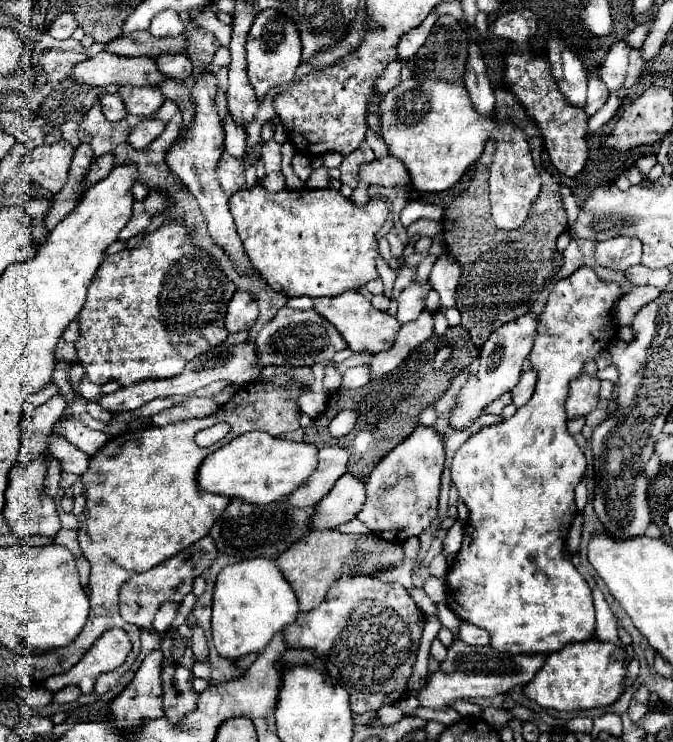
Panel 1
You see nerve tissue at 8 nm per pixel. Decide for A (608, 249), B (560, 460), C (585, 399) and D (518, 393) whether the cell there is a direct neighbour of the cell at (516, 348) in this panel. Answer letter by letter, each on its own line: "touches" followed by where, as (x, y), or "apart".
A: apart
B: touches (534, 339)
C: apart
D: touches (516, 382)

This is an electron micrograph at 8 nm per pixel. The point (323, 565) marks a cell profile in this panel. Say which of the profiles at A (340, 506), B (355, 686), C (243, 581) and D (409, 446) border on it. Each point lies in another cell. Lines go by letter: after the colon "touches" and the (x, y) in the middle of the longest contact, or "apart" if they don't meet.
A: touches (322, 529)
B: touches (333, 584)
C: touches (288, 584)
D: touches (384, 538)

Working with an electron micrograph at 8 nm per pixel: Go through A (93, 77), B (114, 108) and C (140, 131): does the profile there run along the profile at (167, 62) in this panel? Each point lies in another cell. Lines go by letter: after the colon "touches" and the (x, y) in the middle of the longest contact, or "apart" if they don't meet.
A: touches (161, 71)
B: apart
C: apart

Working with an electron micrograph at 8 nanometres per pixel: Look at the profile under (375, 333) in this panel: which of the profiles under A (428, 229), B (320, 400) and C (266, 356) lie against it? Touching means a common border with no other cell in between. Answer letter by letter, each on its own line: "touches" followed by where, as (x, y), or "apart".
A: apart
B: apart
C: touches (333, 324)

